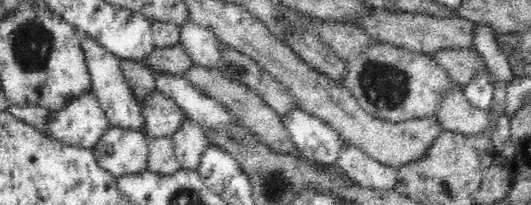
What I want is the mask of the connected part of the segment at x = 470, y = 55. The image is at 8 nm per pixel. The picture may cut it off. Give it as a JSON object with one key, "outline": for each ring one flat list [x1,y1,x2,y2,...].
{"outline":[[446,48,431,57,444,68,451,80,464,87,472,83,486,65,484,58,474,48]]}

